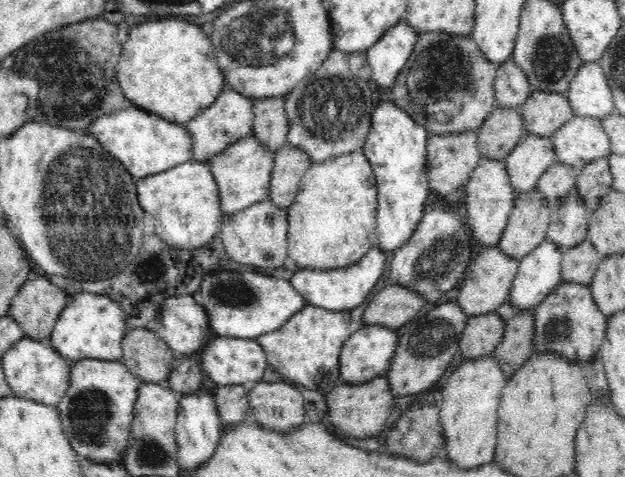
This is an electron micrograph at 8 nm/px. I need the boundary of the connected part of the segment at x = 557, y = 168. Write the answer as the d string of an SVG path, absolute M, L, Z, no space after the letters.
M558 161L546 169L536 184L538 193L545 199L546 207L552 210L561 204L561 197L575 187L578 174L578 169Z

